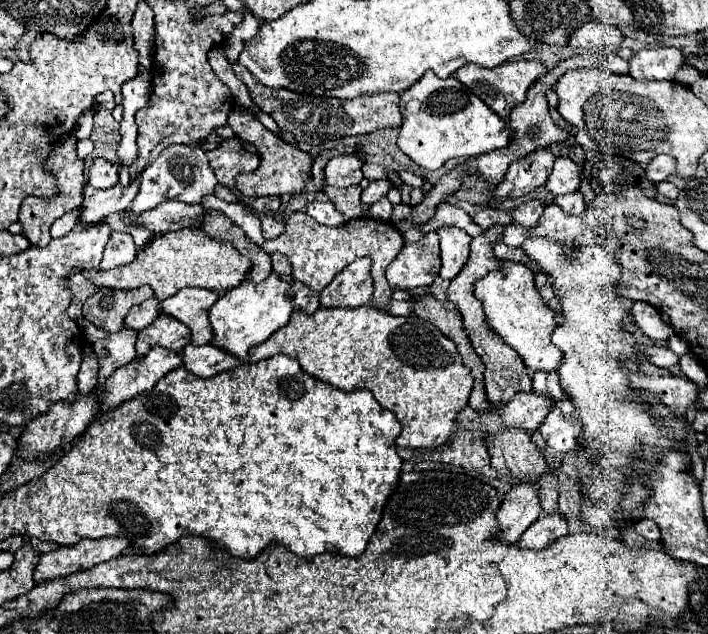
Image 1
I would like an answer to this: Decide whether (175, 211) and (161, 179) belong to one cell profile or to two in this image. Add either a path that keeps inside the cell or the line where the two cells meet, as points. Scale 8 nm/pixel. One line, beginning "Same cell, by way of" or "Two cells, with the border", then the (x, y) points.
Two cells, with the border (132, 216), (154, 209), (156, 206), (159, 206), (160, 204), (163, 204), (167, 201), (180, 201), (185, 202), (186, 204), (199, 204)

